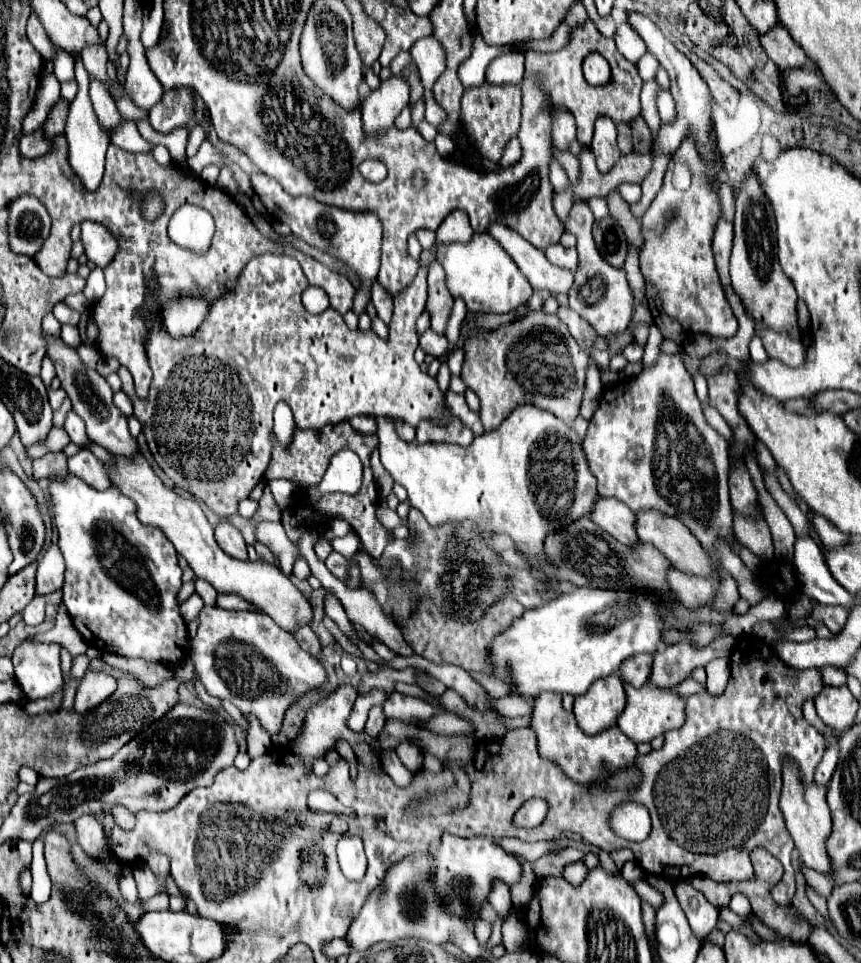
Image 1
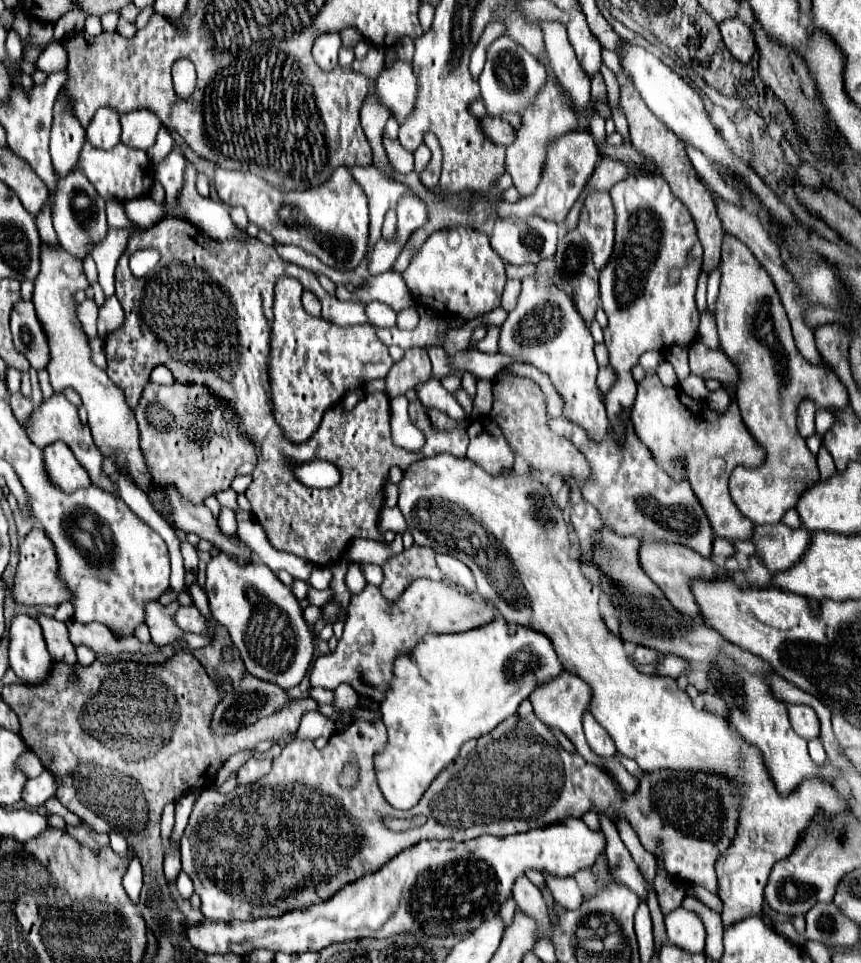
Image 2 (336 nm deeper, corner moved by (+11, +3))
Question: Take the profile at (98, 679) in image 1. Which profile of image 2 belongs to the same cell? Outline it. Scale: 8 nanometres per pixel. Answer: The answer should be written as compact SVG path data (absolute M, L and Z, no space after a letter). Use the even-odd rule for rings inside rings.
M38 615L38 623L44 631L44 639L46 639L46 645L48 645L52 659L74 665L76 663L76 651L68 639L66 625L56 621L54 617L46 617L46 615Z

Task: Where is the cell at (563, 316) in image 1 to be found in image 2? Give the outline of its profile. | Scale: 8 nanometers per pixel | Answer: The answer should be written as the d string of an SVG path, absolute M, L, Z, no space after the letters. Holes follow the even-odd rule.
M508 280L504 287L501 307L506 311L511 311L516 306L518 295L520 295L521 283L518 280Z

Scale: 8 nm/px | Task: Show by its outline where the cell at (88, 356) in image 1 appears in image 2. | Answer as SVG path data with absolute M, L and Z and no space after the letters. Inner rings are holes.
M116 295L108 297L104 307L98 313L98 337L104 339L108 333L116 331L116 327L120 327L124 321L124 311L120 301L116 299Z

